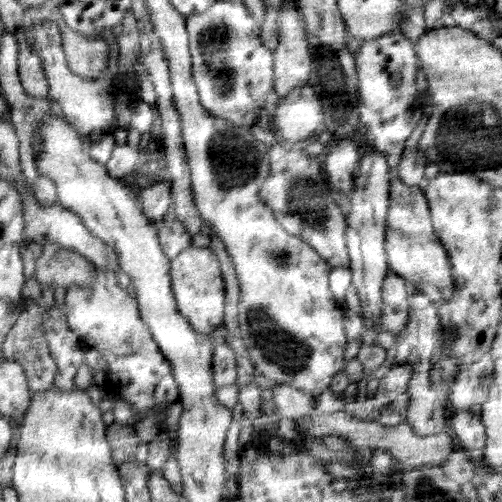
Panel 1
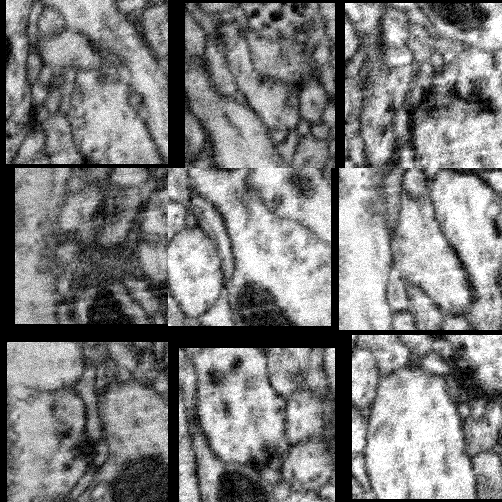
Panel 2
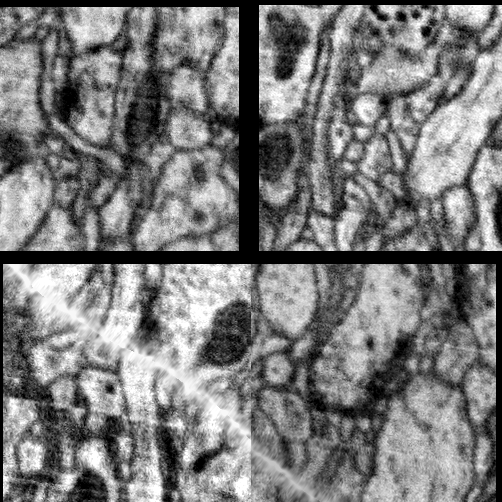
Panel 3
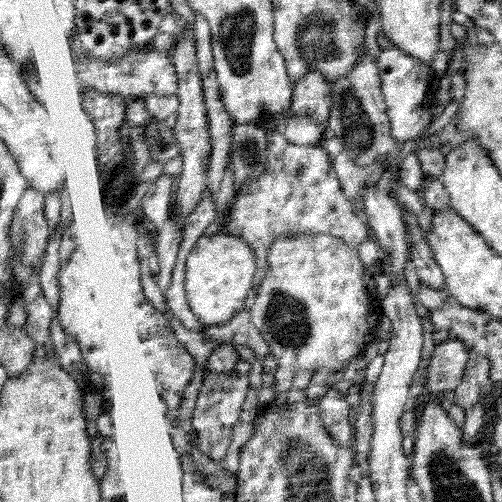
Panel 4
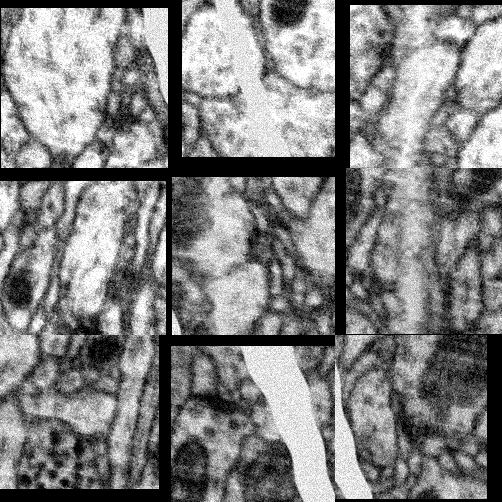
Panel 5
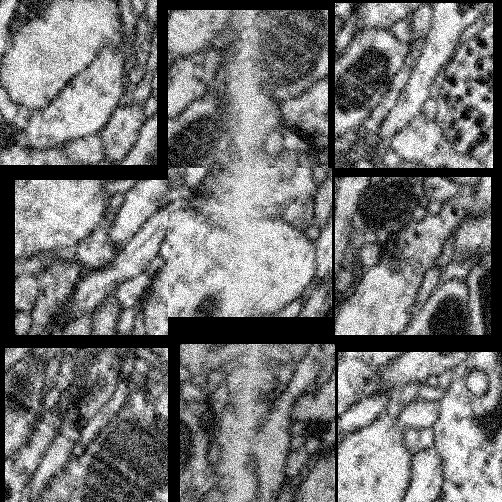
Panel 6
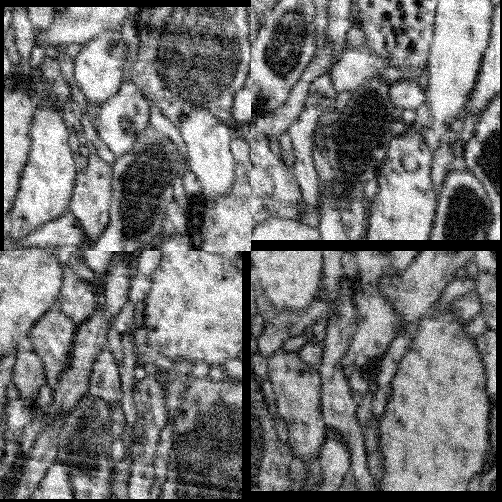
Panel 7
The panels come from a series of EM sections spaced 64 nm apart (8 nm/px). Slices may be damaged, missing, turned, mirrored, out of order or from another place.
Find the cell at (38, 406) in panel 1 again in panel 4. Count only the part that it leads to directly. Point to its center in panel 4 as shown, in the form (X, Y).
(40, 456)

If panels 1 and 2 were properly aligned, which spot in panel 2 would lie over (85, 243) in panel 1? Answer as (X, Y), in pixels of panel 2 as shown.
(91, 65)

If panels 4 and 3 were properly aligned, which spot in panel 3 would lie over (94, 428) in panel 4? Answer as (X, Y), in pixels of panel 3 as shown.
(371, 428)

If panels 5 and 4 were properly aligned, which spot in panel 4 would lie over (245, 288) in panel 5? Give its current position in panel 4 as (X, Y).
(420, 45)

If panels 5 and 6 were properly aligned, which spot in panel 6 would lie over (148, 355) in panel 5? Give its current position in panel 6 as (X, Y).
(345, 181)

